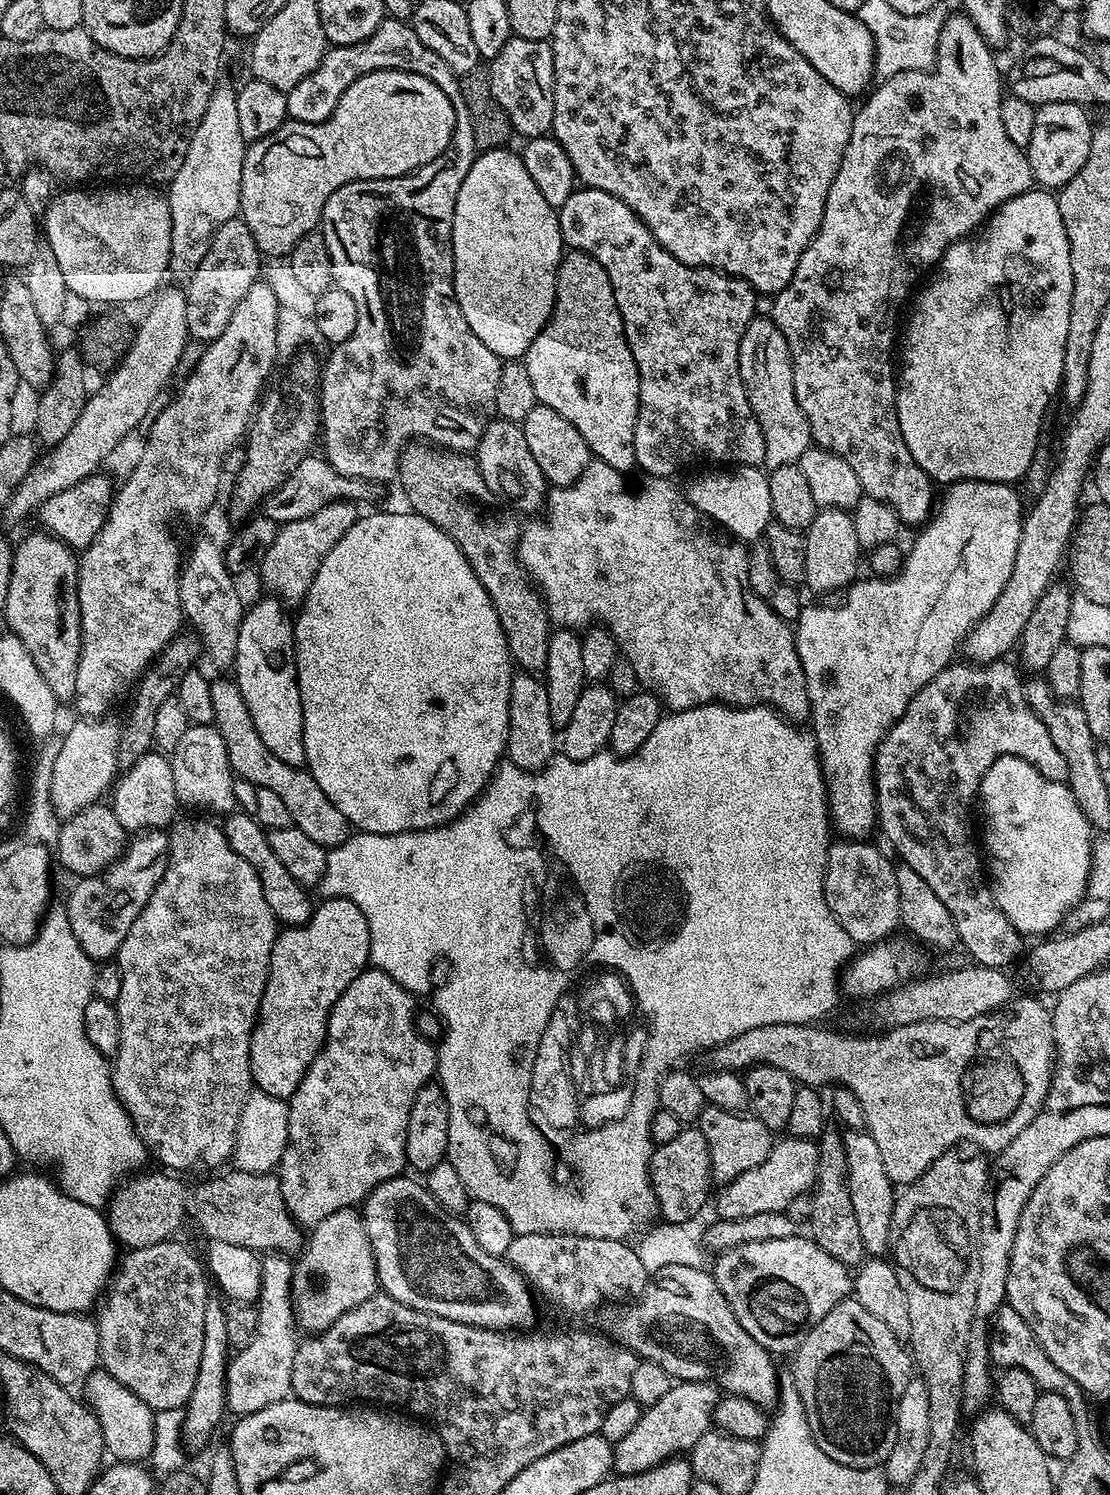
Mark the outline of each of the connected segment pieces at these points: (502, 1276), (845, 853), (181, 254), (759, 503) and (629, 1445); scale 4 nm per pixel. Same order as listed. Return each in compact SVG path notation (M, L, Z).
M401 1174L382 1182L363 1200L362 1215L376 1259L376 1279L383 1295L419 1312L473 1324L475 1328L528 1330L535 1325L532 1324L536 1320L536 1308L532 1305L534 1292L522 1273L507 1259L486 1254L486 1250L478 1246L467 1223L438 1206L421 1181L419 1184L408 1174Z
M840 838L828 847L824 893L834 918L850 934L853 945L867 946L887 940L895 928L901 927L898 878L893 861L867 839Z
M217 83L206 106L206 114L202 114L202 122L198 122L190 138L182 170L174 174L166 188L166 199L172 219L168 271L173 277L191 276L198 262L206 258L206 250L210 250L210 242L218 226L237 219L240 210L242 162L246 142L238 126L236 88L224 83Z
M724 466L719 470L708 470L689 488L686 495L695 508L702 510L715 524L741 542L756 542L761 539L766 526L772 520L770 486L763 467Z
M681 1380L658 1402L647 1405L640 1415L638 1426L614 1446L612 1468L617 1476L642 1474L665 1464L667 1460L691 1453L694 1442L713 1427L712 1411L722 1395L717 1385L707 1380Z

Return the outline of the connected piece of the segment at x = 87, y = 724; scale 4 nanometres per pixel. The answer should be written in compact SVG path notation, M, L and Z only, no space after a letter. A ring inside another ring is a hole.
M80 718L77 724L60 740L60 749L54 758L54 774L50 774L52 808L61 821L69 820L78 810L97 803L100 796L113 787L120 763L121 725L109 718Z

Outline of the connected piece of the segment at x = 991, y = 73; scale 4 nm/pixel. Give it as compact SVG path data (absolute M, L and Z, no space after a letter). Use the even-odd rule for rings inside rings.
M949 15L945 19L938 38L936 63L930 70L899 72L887 77L880 82L880 85L877 83L871 89L872 97L861 108L859 105L855 109L850 130L850 142L844 151L842 166L838 166L838 174L834 178L834 182L830 182L830 194L826 194L826 210L822 214L820 229L817 230L816 237L812 239L810 246L806 246L806 250L798 262L798 270L794 270L791 284L776 293L772 301L770 318L776 323L778 330L782 330L782 334L790 346L792 369L794 370L794 394L798 398L798 406L802 406L802 414L806 414L810 424L813 445L838 454L838 458L846 458L847 464L854 469L854 474L858 474L858 482L862 482L865 496L873 496L875 500L888 504L896 511L896 516L904 526L908 526L908 524L920 526L931 517L934 511L934 496L932 500L934 481L922 470L922 466L918 466L918 462L914 462L914 458L910 458L910 450L906 450L906 442L902 442L902 430L898 426L897 373L894 371L894 345L898 340L896 315L899 314L900 307L903 306L904 299L908 296L908 291L910 291L910 296L913 289L917 287L916 279L923 274L924 268L930 267L929 269L931 269L933 266L939 265L944 251L950 244L971 237L974 230L979 229L997 208L1010 202L1010 198L1029 191L1034 184L1025 149L1014 146L1014 142L1010 142L1010 137L1002 127L1002 110L1000 109L1002 68L1000 72L1000 68L992 56L995 56L993 49L989 48L982 38L982 34L978 34L974 22L970 22L968 16Z

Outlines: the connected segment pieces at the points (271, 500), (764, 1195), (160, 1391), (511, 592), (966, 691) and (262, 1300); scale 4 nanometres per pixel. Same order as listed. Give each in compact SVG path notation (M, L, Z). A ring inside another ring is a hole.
M309 454L302 462L298 462L298 466L294 466L294 470L288 475L286 482L282 482L282 486L278 486L278 490L274 490L264 499L262 512L263 515L276 521L277 525L289 524L298 518L310 518L310 514L314 514L314 510L322 510L322 506L327 504L333 504L339 500L349 502L376 500L379 498L380 492L382 492L381 485L362 478L346 478L346 474L338 474L338 470L334 470L334 466L330 466L323 455Z
M789 1135L788 1140L777 1139L772 1145L766 1162L758 1162L754 1170L738 1174L728 1184L719 1189L720 1197L716 1200L716 1216L722 1220L750 1218L750 1214L763 1212L782 1212L787 1210L790 1202L811 1193L816 1183L816 1140L803 1140Z
M169 1238L154 1246L125 1251L119 1261L118 1271L99 1305L100 1316L95 1317L95 1322L103 1370L126 1389L133 1391L154 1413L183 1409L194 1390L202 1360L206 1306L210 1299L208 1284L210 1288L203 1261L199 1261L186 1245L179 1244L176 1238Z
M412 442L400 454L400 471L398 484L404 487L404 496L408 499L407 507L416 515L434 522L438 530L442 530L462 550L466 562L470 562L470 570L482 582L494 610L498 614L498 622L504 631L508 643L508 653L512 655L515 667L529 674L543 673L546 666L546 646L550 635L548 608L528 571L520 565L516 555L516 547L520 541L519 523L515 524L508 516L492 516L492 491L486 486L482 474L478 470L475 459L461 452L449 452L427 442Z
M1003 659L993 660L990 664L963 663L953 662L949 664L930 682L926 682L926 686L922 686L922 690L918 690L918 694L914 694L910 706L906 706L902 718L898 718L896 725L882 738L882 742L876 751L876 766L874 769L876 774L876 815L879 831L884 838L892 841L895 855L903 863L908 864L912 870L915 870L930 885L930 890L934 890L934 894L938 894L942 906L946 906L946 910L950 910L950 918L954 918L954 926L960 935L960 944L973 956L971 959L982 967L1004 970L1008 968L1007 964L1015 965L1021 959L1026 948L1026 945L1024 946L1026 940L1022 933L1010 922L1010 918L1006 918L1006 914L1002 914L1002 910L996 905L996 899L992 897L992 890L989 881L986 879L985 865L983 863L975 864L974 861L960 856L960 820L964 820L968 816L967 810L960 808L960 760L991 762L997 760L999 756L1017 756L1026 762L1030 762L1030 766L1034 766L1044 778L1050 778L1050 782L1058 782L1059 784L1067 781L1068 767L1066 766L1066 758L1062 758L1058 746L1054 746L1054 741L1050 739L1050 733L1046 731L1042 718L1038 718L1038 714L1034 714L1034 710L1028 705L1028 699L1024 693L1025 681L1020 680L1019 674L1016 673L1017 665L1015 663L1013 663L1014 665L1004 664L1008 662Z
M268 1254L261 1263L262 1286L254 1307L258 1314L258 1330L250 1346L239 1349L228 1361L228 1406L236 1418L249 1416L279 1400L292 1396L294 1354L298 1343L296 1312L292 1309L293 1261L284 1254Z

